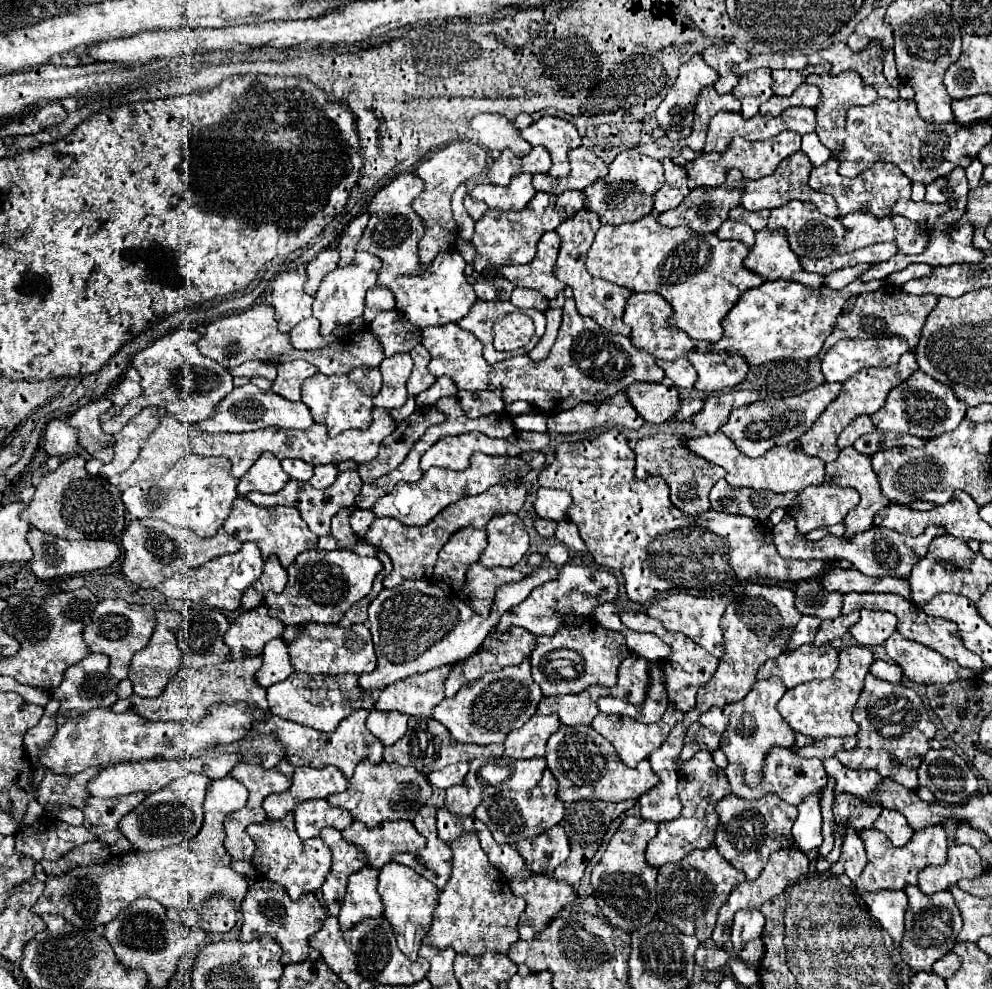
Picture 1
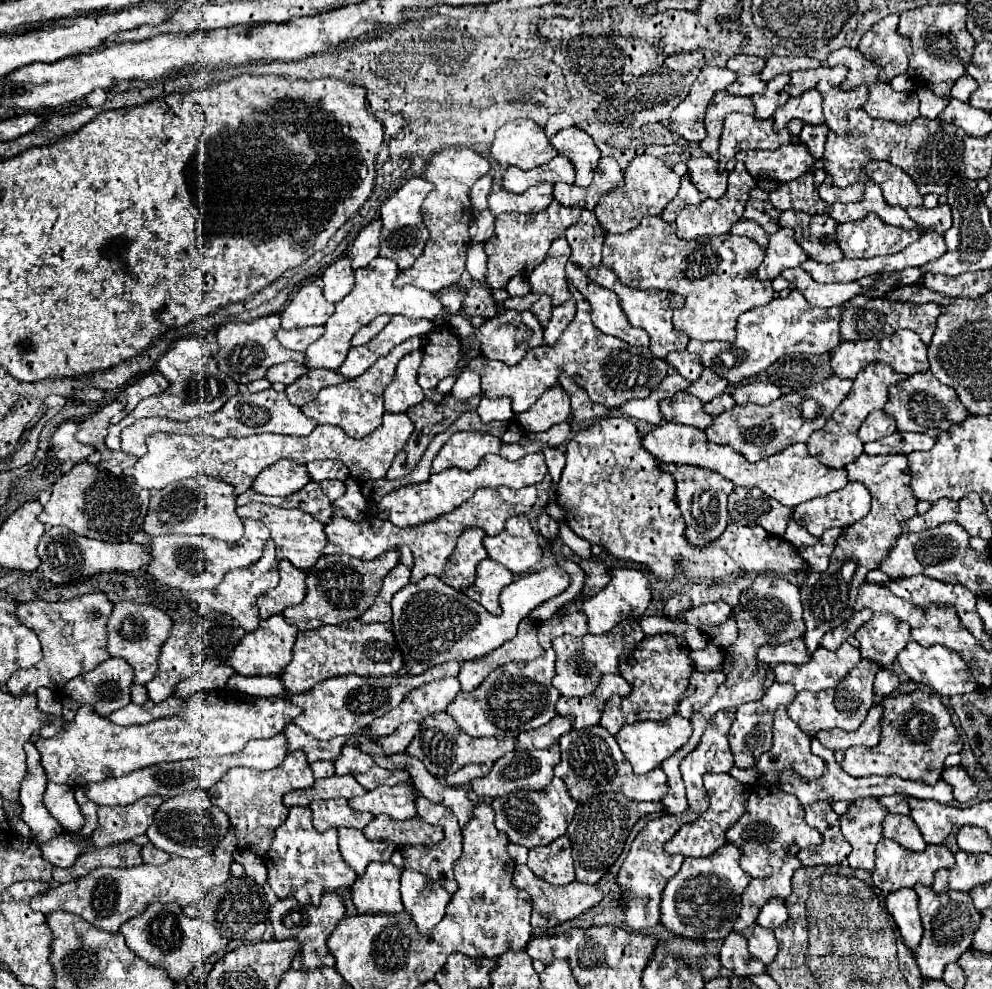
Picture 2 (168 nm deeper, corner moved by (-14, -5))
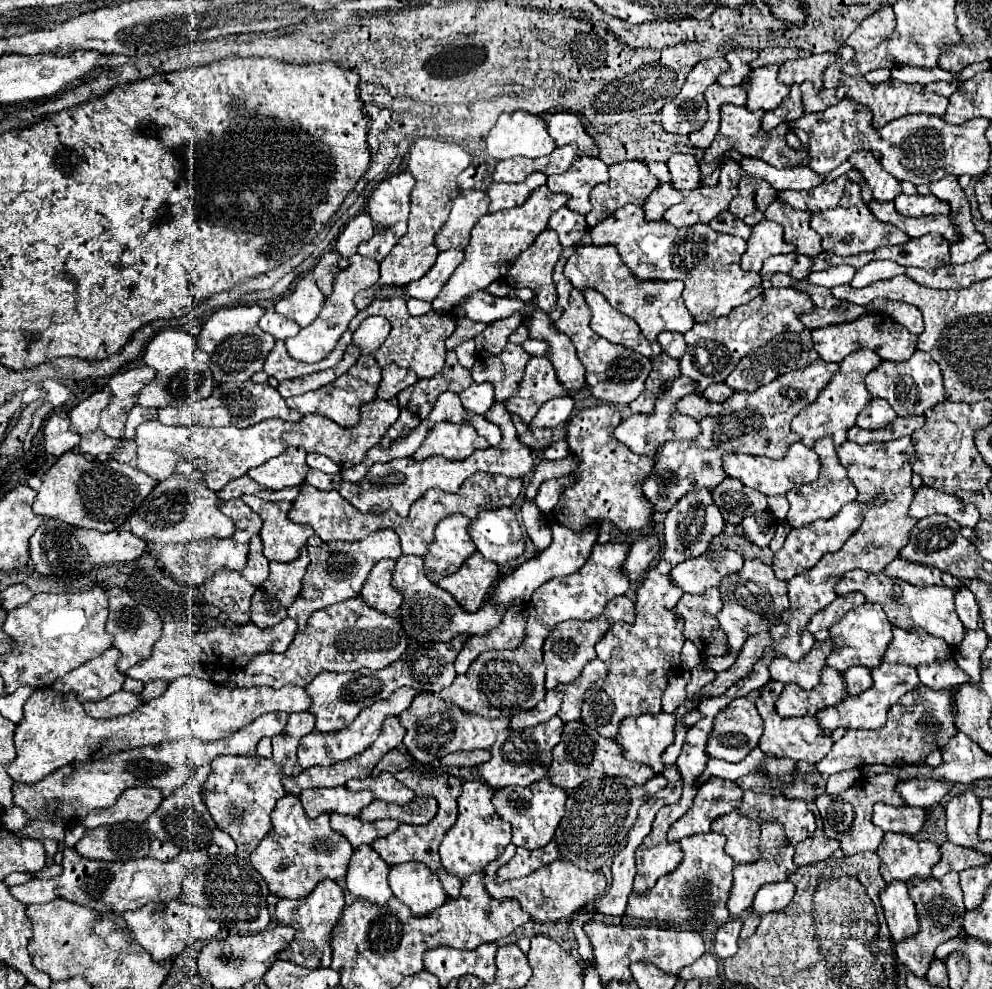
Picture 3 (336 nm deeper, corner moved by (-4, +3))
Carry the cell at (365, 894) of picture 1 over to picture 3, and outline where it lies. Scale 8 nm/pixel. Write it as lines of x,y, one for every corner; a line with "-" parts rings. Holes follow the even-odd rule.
362,844
350,858
346,886
356,898
364,898
374,904
386,904
392,898
388,872
390,866
368,844

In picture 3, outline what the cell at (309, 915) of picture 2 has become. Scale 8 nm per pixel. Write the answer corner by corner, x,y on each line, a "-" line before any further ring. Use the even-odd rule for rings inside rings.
322,880
312,894
308,894
304,900
280,900
276,906
276,918
278,924
284,926
294,926
296,936
292,940
292,948
284,950
278,958
304,966
304,968
328,968
330,966
330,934
334,930
334,926
340,922
342,918
342,910
344,910
346,902
344,902
344,892
342,888
334,882
334,880

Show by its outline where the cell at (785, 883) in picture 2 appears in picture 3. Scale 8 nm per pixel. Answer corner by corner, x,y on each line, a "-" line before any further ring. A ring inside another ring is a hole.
766,822
762,825
759,849
761,854
756,862
734,866
734,886
728,900
728,910
732,918
740,918
742,912
746,912
752,906
752,900
760,886
770,882
784,882
790,874
798,870
798,866
794,864
794,844
788,840
779,822

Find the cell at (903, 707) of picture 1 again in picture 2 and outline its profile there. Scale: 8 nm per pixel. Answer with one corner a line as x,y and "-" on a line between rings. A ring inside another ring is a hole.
924,690
906,696
886,696
882,700
882,738
874,748
853,746
846,750
842,770
854,778
864,776
902,776
904,780
922,780
934,784
942,776
944,758
962,750
962,738
952,726
950,714
936,694
-
868,768
868,770
858,770
-
862,772
862,774
858,774

